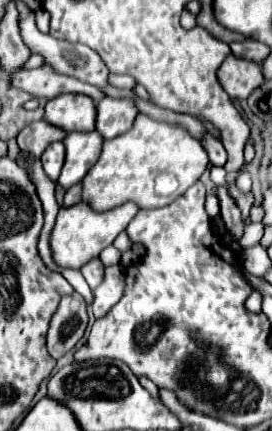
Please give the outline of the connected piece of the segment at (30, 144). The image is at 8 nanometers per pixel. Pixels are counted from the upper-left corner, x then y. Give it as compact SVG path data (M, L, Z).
M39 120L39 122L31 122L27 124L19 136L17 136L17 144L21 150L27 150L29 154L35 154L37 158L43 154L43 150L55 142L55 140L63 140L65 138L65 132L47 124L45 120Z

